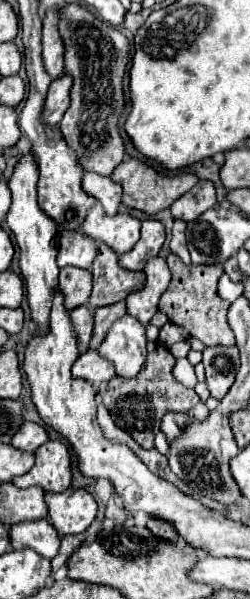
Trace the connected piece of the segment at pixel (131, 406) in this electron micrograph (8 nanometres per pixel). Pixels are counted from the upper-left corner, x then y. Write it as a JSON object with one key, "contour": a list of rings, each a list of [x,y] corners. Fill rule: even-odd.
{"contour":[[[148,343],[148,359],[146,359],[142,371],[138,373],[138,377],[134,377],[134,379],[114,377],[98,387],[102,403],[108,407],[116,425],[122,427],[124,431],[128,431],[144,449],[154,447],[154,435],[160,429],[160,419],[164,413],[168,413],[168,411],[186,413],[200,401],[200,397],[196,395],[194,389],[188,389],[174,379],[174,375],[172,375],[174,363],[176,363],[176,359],[164,345]]]}

